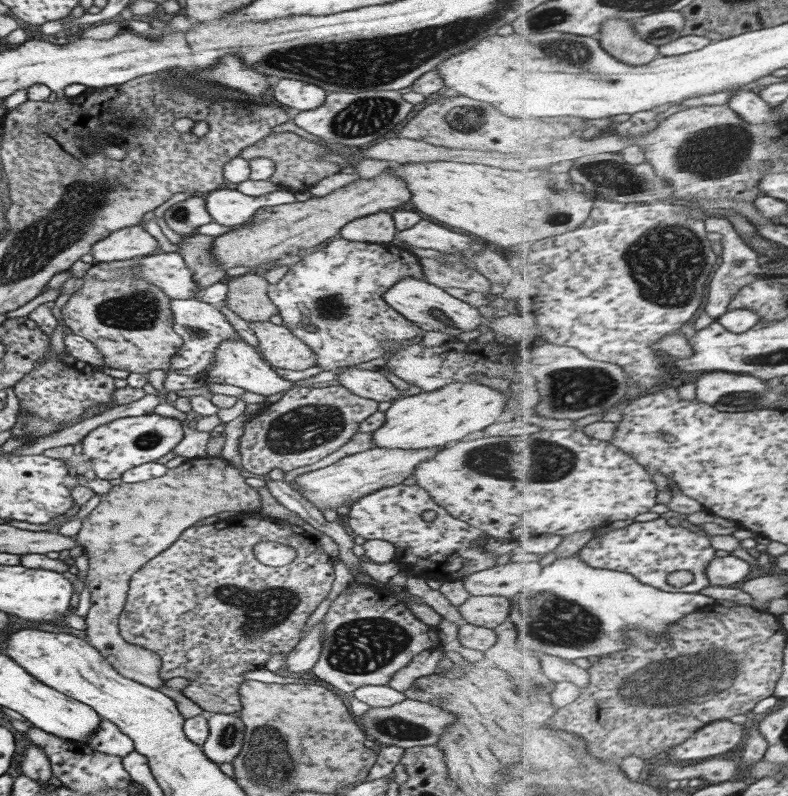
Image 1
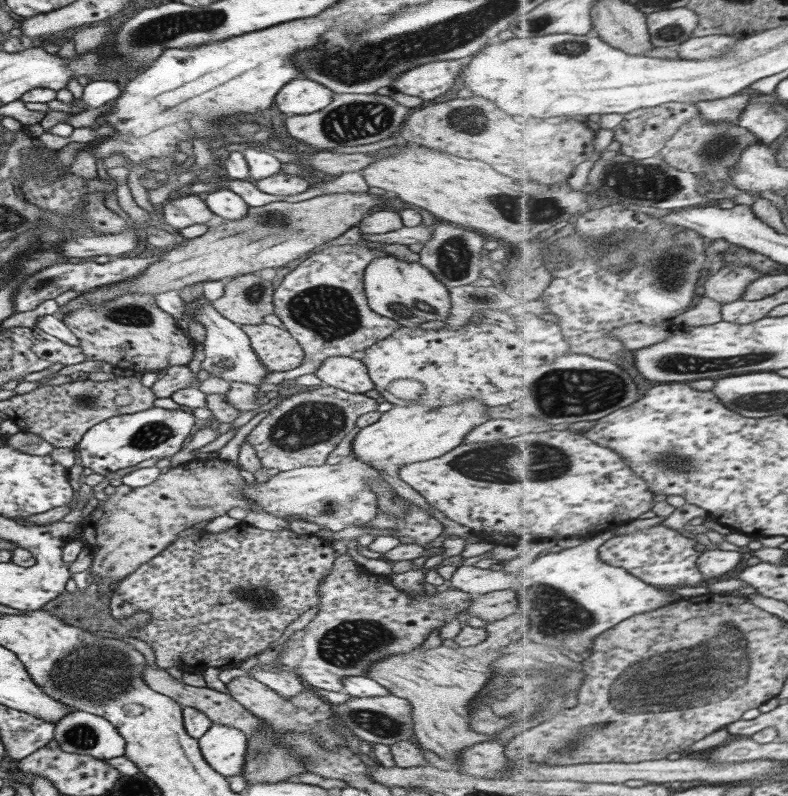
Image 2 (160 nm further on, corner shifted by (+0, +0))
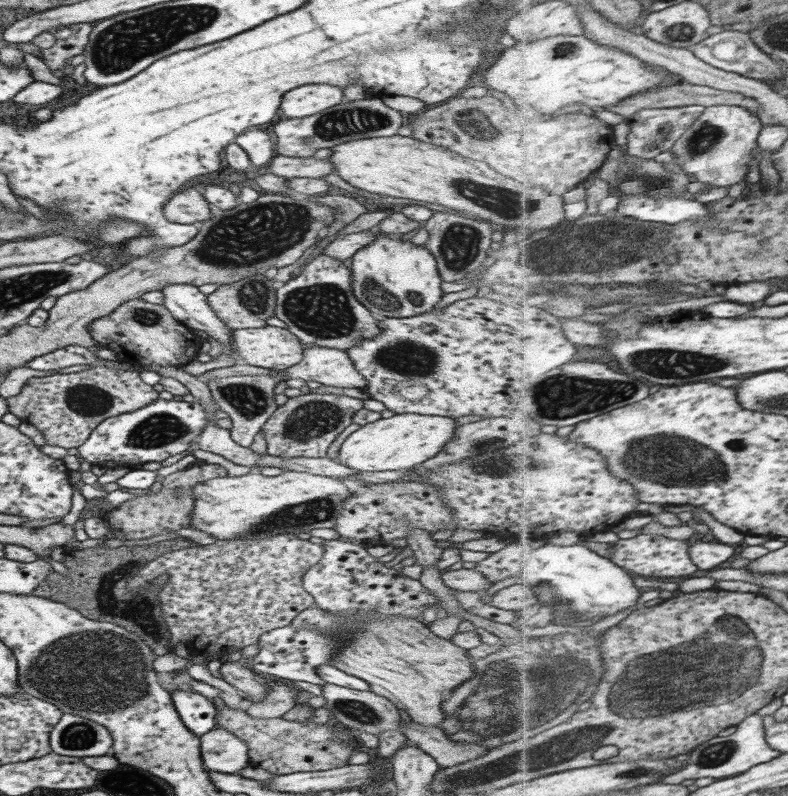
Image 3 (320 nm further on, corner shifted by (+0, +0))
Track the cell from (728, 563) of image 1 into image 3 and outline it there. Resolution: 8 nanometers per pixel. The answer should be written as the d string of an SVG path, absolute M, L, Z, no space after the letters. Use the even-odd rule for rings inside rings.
M703 538L691 540L690 557L701 571L719 569L721 564L727 563L737 550L720 541L705 541Z

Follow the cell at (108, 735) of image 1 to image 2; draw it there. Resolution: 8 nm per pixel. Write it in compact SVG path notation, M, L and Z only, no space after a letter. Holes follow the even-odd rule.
M71 711L62 716L53 729L53 739L63 752L106 761L123 754L123 737L101 716Z

